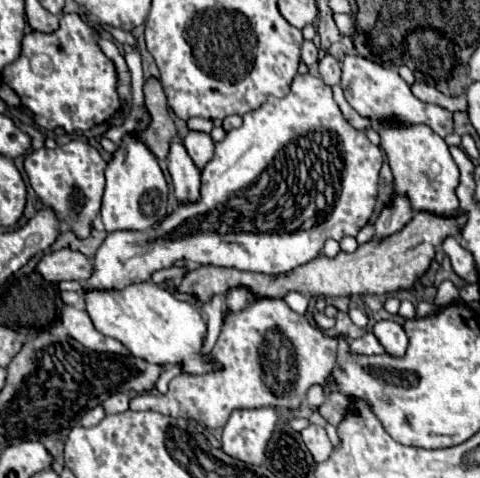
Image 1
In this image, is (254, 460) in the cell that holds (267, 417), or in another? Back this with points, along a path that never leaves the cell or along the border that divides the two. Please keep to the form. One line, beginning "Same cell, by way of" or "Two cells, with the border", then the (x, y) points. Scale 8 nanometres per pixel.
Same cell, by way of (259, 439)

